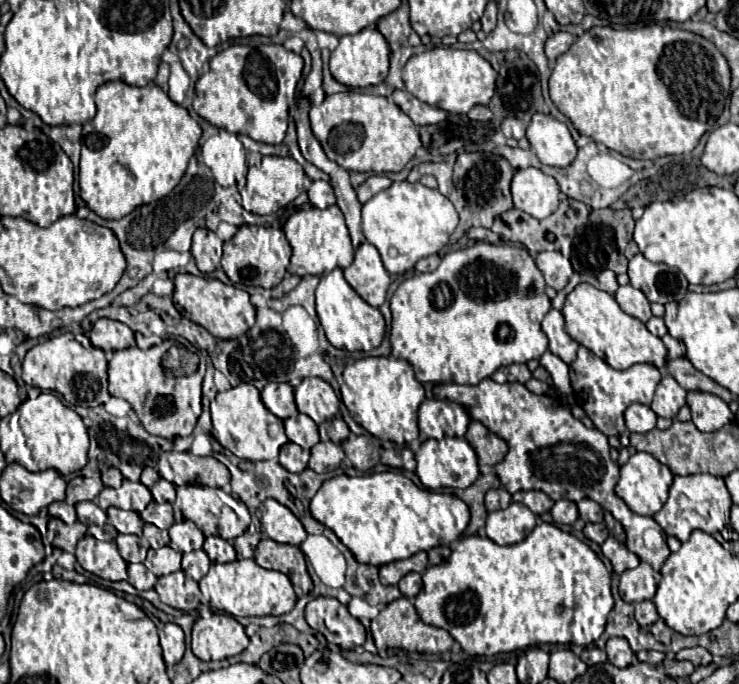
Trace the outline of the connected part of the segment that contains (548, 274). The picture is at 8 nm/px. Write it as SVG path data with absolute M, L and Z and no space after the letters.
M544 251L538 253L536 257L536 265L538 269L544 273L544 279L550 287L554 287L556 291L564 289L574 273L570 261L566 257L562 257L562 253L558 251Z

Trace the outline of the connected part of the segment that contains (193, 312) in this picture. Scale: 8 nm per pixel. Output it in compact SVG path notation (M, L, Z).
M190 273L176 275L174 277L174 303L178 311L188 317L192 323L204 327L212 337L216 339L234 339L240 337L242 333L248 331L254 323L254 305L250 303L250 297L246 291L224 285L218 279L206 279L206 277L196 277Z

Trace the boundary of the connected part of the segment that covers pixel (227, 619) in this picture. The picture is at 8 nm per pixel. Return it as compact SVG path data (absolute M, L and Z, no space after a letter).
M226 613L200 617L192 629L192 653L202 661L222 661L248 647L244 627Z

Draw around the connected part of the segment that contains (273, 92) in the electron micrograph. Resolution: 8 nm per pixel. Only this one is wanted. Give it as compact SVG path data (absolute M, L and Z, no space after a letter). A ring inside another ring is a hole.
M230 45L228 49L218 53L210 61L210 69L202 77L198 77L194 111L218 129L248 135L258 143L278 145L282 143L286 133L288 100L295 98L296 86L302 77L302 67L304 67L302 57L284 49L284 45L260 45L256 49L248 45Z

